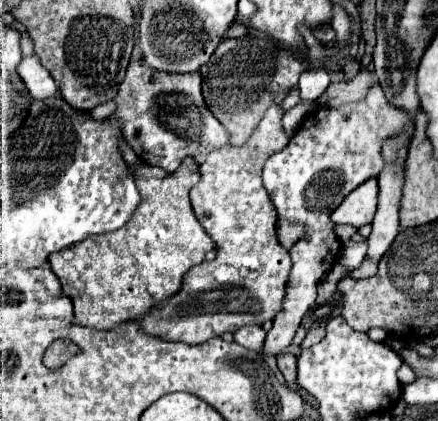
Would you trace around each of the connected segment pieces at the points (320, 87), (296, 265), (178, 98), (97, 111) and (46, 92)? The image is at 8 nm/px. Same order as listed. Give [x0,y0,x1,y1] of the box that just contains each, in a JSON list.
[[299,69,329,101],[263,85,415,355],[109,59,227,173],[85,101,113,119],[17,55,57,101]]

